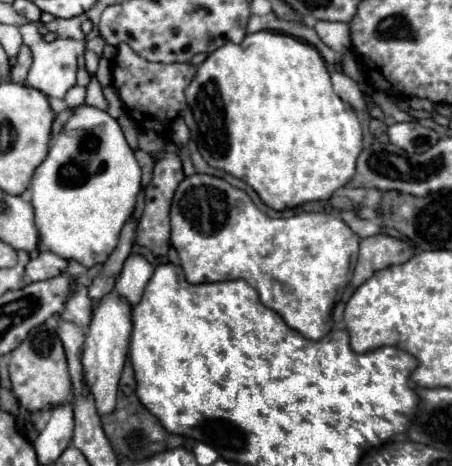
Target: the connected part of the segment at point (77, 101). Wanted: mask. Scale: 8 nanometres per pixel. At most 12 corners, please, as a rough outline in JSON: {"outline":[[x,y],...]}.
{"outline":[[74,86],[66,94],[66,106],[82,106],[86,98],[84,86]]}

